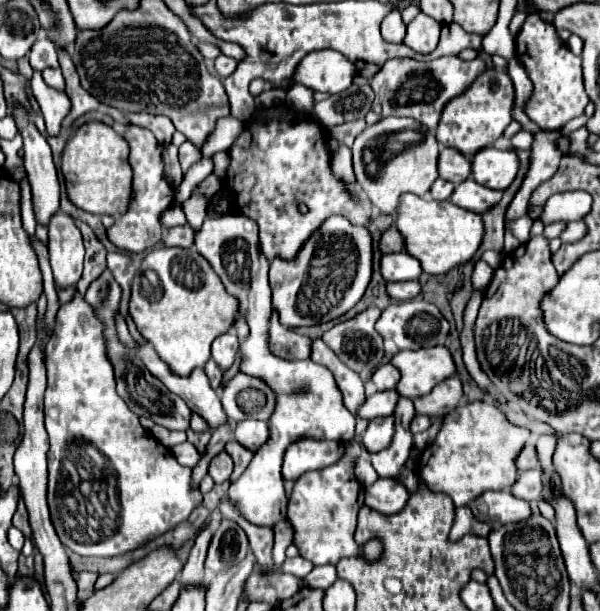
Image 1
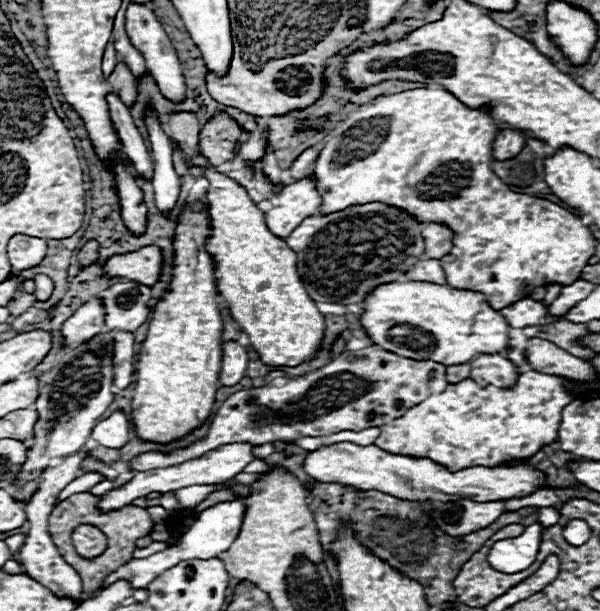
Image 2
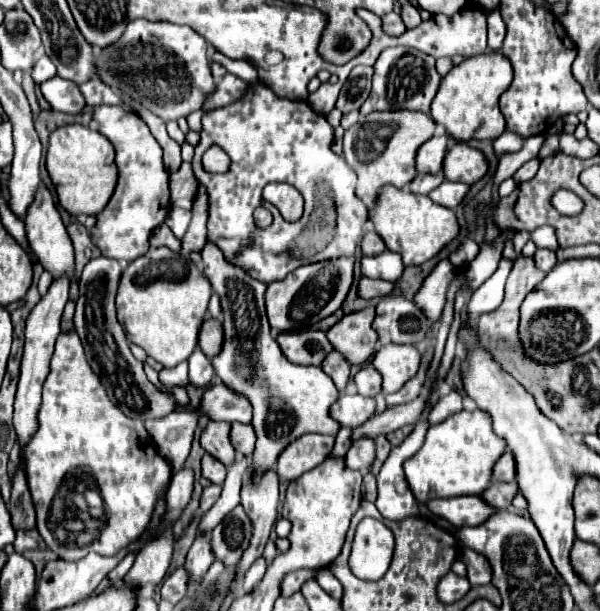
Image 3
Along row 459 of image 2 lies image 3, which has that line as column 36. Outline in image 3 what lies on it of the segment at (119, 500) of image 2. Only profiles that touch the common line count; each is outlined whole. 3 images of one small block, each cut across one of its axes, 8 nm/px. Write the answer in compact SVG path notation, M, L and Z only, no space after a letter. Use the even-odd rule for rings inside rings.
M44 186L38 188L36 198L34 198L34 202L28 208L28 214L24 218L24 224L26 224L28 242L38 256L38 262L44 266L46 272L50 272L50 276L54 280L60 276L66 276L70 280L70 300L76 302L78 300L78 280L76 280L76 270L74 270L74 250L72 250L72 242L68 238L68 232L62 224L62 218L54 206L52 194L48 192L48 188L44 188Z

